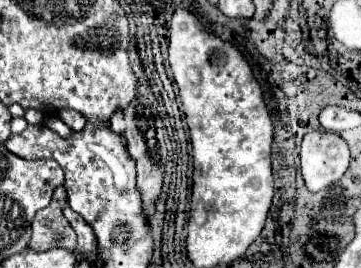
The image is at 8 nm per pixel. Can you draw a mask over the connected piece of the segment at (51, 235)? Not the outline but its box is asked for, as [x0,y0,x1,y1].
[30,185,76,251]

